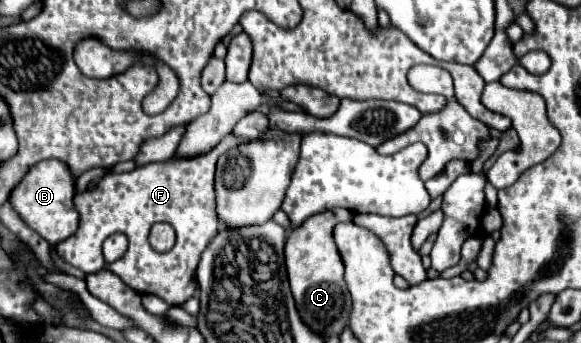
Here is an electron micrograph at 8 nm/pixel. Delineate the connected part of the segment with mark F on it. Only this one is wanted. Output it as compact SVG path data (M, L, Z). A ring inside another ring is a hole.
M228 134L228 136L222 138L222 142L218 146L214 146L214 150L210 150L202 156L172 158L172 160L166 160L166 162L138 166L132 172L111 173L103 176L97 181L96 186L75 195L73 202L76 210L80 212L80 226L78 226L74 236L64 240L64 244L58 244L58 254L66 262L70 262L72 266L80 268L86 274L98 272L98 270L102 270L102 260L104 260L102 242L110 234L120 232L128 238L128 250L124 252L124 256L120 260L108 264L110 272L120 276L122 282L126 286L130 286L134 292L154 294L154 296L162 298L164 302L168 302L170 306L184 304L188 298L192 298L198 292L198 282L194 278L198 256L206 248L208 240L216 234L218 224L220 224L218 216L216 216L216 196L214 196L214 166L216 166L216 160L218 160L220 154L224 154L226 150L230 150L230 148L242 144L242 142L248 142L248 140ZM156 222L166 222L176 230L176 244L170 252L160 254L148 242L148 232L150 232L152 224L156 224Z

